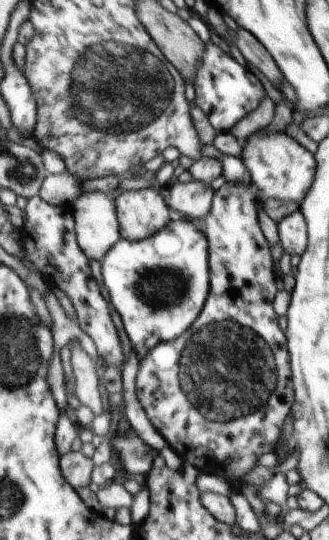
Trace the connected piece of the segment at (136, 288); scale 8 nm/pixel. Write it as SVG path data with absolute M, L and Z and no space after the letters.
M174 216L164 229L149 238L140 241L120 240L100 262L103 288L107 289L109 301L120 315L125 333L140 361L159 343L172 341L182 335L198 317L206 301L209 290L208 242L202 233L201 221Z

